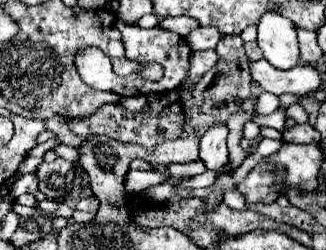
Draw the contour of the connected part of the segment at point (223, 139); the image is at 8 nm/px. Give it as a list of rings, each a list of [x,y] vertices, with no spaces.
[[[213,126],[201,138],[199,144],[199,160],[205,164],[207,170],[223,174],[223,166],[227,160],[227,128]]]

